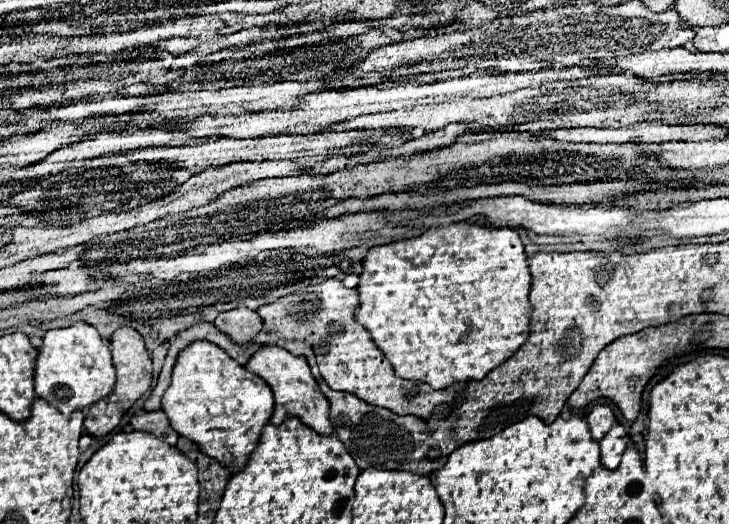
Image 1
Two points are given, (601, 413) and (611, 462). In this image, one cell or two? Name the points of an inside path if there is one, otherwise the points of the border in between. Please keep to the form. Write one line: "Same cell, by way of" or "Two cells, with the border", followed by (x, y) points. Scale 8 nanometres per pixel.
Two cells, with the border (599, 442), (604, 437), (604, 434), (607, 434), (616, 422)

